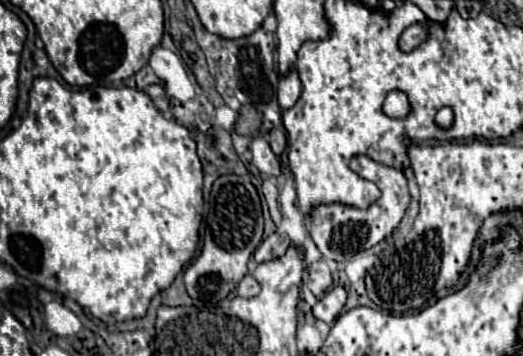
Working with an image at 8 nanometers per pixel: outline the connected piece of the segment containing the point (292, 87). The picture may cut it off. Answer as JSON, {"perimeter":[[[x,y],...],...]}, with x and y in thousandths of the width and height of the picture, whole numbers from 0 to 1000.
{"perimeter":[[[558,188],[547,211],[535,216],[535,239],[532,239],[532,284],[535,284],[535,301],[539,306],[558,301],[570,284],[574,267],[577,267],[577,233],[574,233],[574,216],[570,216],[566,188]]]}

